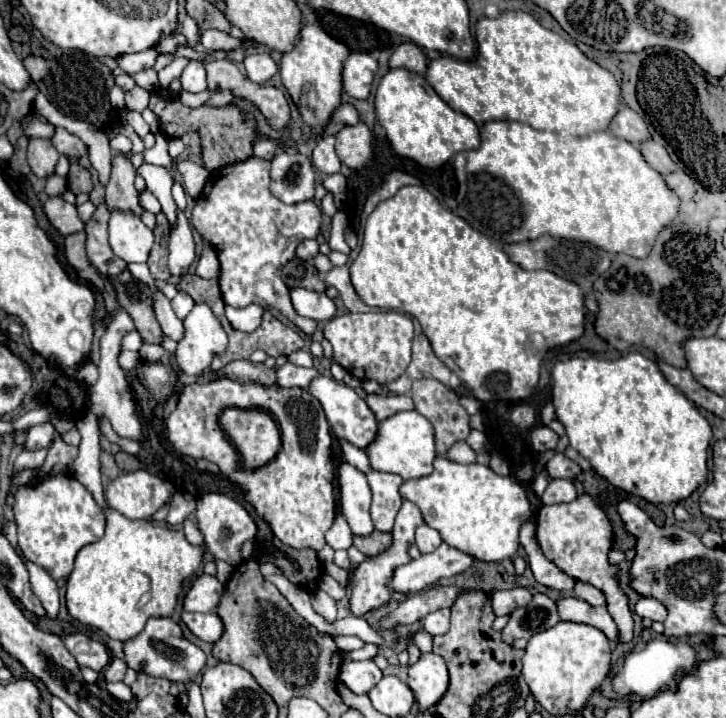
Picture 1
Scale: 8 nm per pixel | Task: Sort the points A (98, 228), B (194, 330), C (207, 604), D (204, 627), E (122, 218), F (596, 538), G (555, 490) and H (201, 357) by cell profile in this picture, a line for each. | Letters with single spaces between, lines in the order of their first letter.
A
B H
C
D
E
F
G

